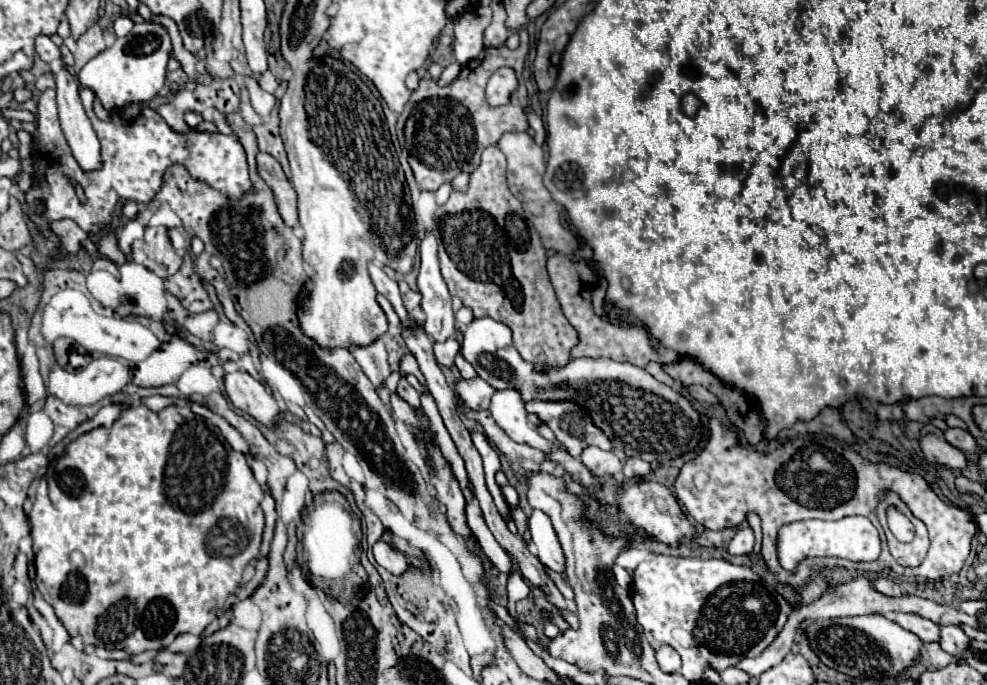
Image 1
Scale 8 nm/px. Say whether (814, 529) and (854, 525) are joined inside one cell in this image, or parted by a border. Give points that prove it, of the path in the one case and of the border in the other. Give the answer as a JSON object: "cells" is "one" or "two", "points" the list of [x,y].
{"cells":"one","points":[[833,537]]}

